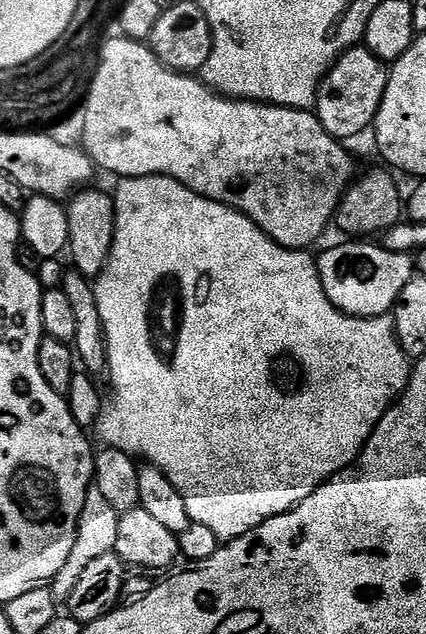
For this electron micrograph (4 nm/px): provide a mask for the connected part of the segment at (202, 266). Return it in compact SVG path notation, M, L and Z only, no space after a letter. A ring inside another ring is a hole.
M167 175L121 178L117 183L120 184L114 190L114 241L102 273L94 280L98 317L104 326L104 344L108 354L106 380L112 386L112 396L107 396L100 408L98 430L100 429L100 439L104 442L101 444L156 467L182 495L186 513L193 523L204 525L220 541L237 539L274 517L288 514L297 503L306 501L306 497L310 497L314 489L356 462L378 421L382 421L393 402L404 394L410 374L410 360L400 347L391 314L379 315L373 319L355 319L352 315L343 315L335 307L330 297L326 297L326 289L322 289L316 259L308 256L307 250L278 245L261 227L254 225L254 221L247 219L236 208L202 197L189 187L183 187L178 181L169 179ZM164 278L176 279L180 286L178 310L184 315L184 335L180 335L180 355L176 355L176 367L173 371L166 370L160 359L152 355L152 347L148 347L148 331L144 331L144 314L150 310L148 302L151 301L156 286Z

